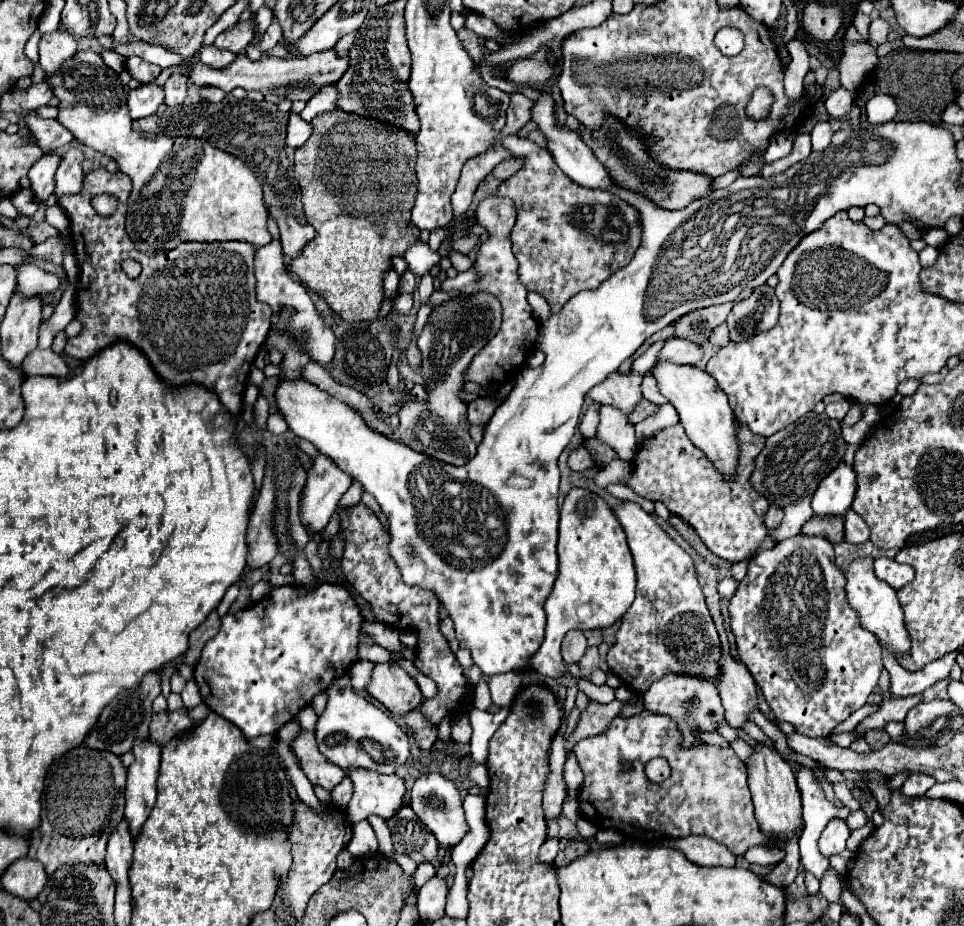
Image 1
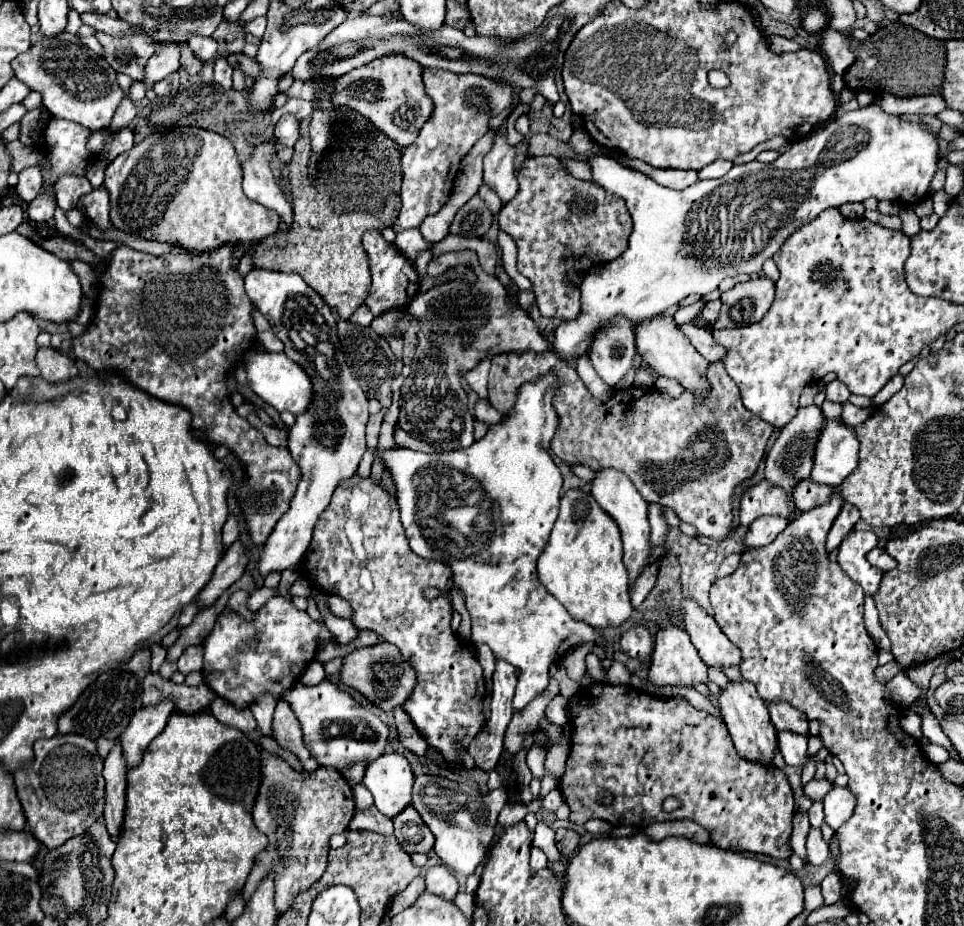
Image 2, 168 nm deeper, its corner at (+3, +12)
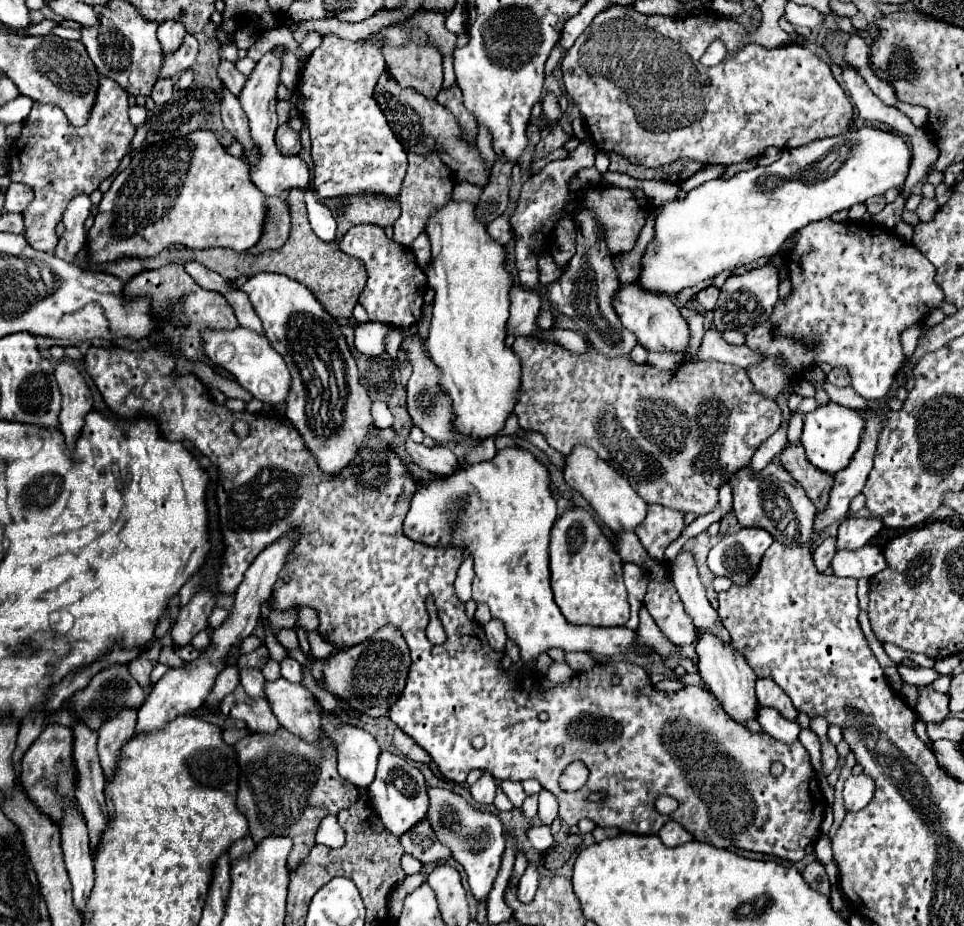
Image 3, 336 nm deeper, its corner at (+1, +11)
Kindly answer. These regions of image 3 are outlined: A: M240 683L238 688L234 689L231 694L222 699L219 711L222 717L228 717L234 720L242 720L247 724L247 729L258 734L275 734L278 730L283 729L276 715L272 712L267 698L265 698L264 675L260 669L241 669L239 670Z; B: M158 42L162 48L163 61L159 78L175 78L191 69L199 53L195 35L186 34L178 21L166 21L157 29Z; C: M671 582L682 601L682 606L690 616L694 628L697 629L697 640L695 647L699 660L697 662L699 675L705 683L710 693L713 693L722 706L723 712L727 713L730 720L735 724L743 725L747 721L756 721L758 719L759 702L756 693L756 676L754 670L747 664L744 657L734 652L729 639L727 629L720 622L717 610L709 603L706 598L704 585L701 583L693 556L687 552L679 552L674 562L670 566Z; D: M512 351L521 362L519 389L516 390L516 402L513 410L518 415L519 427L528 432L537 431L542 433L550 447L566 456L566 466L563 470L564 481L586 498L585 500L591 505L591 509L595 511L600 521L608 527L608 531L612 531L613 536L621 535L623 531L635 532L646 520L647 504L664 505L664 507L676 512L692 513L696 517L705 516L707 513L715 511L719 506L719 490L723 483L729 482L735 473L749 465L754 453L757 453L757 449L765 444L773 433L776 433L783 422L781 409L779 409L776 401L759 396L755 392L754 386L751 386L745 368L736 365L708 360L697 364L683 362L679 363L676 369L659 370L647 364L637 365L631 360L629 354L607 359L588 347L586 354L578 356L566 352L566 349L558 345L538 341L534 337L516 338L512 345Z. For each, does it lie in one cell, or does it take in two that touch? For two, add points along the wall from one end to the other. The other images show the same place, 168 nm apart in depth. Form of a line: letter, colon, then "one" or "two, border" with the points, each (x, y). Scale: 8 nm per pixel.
A: two, border (238, 684), (251, 697), (264, 698)
B: two, border (186, 34), (176, 52), (163, 56)
C: two, border (697, 632), (713, 633), (724, 643), (729, 643)
D: two, border (566, 456), (578, 445), (585, 445), (591, 448), (615, 468), (647, 503)

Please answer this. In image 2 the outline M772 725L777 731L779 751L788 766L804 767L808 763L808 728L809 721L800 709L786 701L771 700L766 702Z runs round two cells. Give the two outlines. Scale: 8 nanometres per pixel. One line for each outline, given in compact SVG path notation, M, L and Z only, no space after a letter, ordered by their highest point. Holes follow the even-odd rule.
M780 700L766 702L766 707L776 731L791 731L797 735L808 735L809 721L800 709Z
M777 731L779 751L788 766L804 767L808 763L808 735L797 735L791 731Z

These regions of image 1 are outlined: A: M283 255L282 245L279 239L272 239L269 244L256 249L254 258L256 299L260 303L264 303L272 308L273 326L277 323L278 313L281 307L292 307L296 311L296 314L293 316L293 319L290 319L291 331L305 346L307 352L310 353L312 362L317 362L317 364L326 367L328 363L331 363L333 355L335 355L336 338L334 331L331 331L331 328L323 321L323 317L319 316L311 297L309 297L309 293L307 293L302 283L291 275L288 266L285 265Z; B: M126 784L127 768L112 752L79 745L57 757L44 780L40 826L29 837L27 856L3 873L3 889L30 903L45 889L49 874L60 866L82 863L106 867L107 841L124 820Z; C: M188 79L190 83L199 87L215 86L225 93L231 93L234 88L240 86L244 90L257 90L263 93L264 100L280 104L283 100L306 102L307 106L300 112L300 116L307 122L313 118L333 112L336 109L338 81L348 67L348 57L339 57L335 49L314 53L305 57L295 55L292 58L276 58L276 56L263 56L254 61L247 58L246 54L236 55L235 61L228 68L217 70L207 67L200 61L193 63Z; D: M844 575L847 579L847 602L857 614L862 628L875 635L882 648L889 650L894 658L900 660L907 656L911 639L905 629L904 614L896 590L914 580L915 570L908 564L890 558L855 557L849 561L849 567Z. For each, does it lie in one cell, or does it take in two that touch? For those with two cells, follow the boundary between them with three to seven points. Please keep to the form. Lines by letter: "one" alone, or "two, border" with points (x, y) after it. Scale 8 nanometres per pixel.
A: one
B: two, border (25, 857), (37, 860), (48, 874)
C: two, border (337, 82), (334, 81), (322, 86), (306, 102)
D: two, border (874, 559), (874, 573), (895, 590)

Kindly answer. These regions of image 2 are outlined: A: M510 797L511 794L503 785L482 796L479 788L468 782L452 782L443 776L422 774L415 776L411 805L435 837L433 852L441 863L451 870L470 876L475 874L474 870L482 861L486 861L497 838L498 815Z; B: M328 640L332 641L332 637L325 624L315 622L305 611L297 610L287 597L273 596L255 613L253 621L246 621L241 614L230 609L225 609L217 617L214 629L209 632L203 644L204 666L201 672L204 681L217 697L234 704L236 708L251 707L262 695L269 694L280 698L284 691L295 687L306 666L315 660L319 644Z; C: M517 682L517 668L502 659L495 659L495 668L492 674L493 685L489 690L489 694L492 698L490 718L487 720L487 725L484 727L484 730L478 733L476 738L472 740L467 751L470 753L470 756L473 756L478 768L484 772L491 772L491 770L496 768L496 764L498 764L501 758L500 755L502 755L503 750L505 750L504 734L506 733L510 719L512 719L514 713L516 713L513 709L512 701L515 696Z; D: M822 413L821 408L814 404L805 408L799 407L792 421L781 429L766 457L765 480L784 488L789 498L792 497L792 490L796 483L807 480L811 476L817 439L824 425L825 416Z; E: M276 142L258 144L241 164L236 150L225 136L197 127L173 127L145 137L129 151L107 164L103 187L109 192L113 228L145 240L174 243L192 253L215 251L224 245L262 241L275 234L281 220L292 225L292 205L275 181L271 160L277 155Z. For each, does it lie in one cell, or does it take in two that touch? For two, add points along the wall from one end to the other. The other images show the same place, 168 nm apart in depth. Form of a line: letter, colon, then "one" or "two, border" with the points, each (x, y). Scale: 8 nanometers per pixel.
A: one
B: one
C: one
D: one
E: two, border (242, 164), (241, 185), (243, 192), (250, 199), (274, 210), (281, 219)

